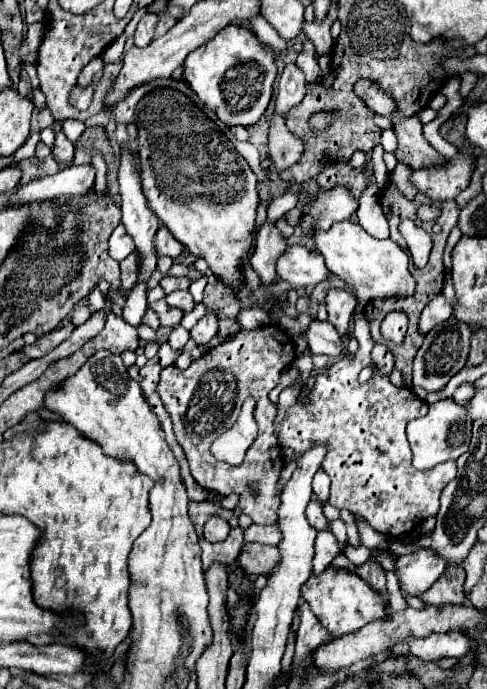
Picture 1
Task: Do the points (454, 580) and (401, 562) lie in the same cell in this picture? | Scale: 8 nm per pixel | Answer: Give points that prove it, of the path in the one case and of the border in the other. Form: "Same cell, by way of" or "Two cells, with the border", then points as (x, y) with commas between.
Two cells, with the border (419, 597), (421, 594), (424, 594), (424, 591), (428, 591), (445, 573), (445, 570), (448, 569)

